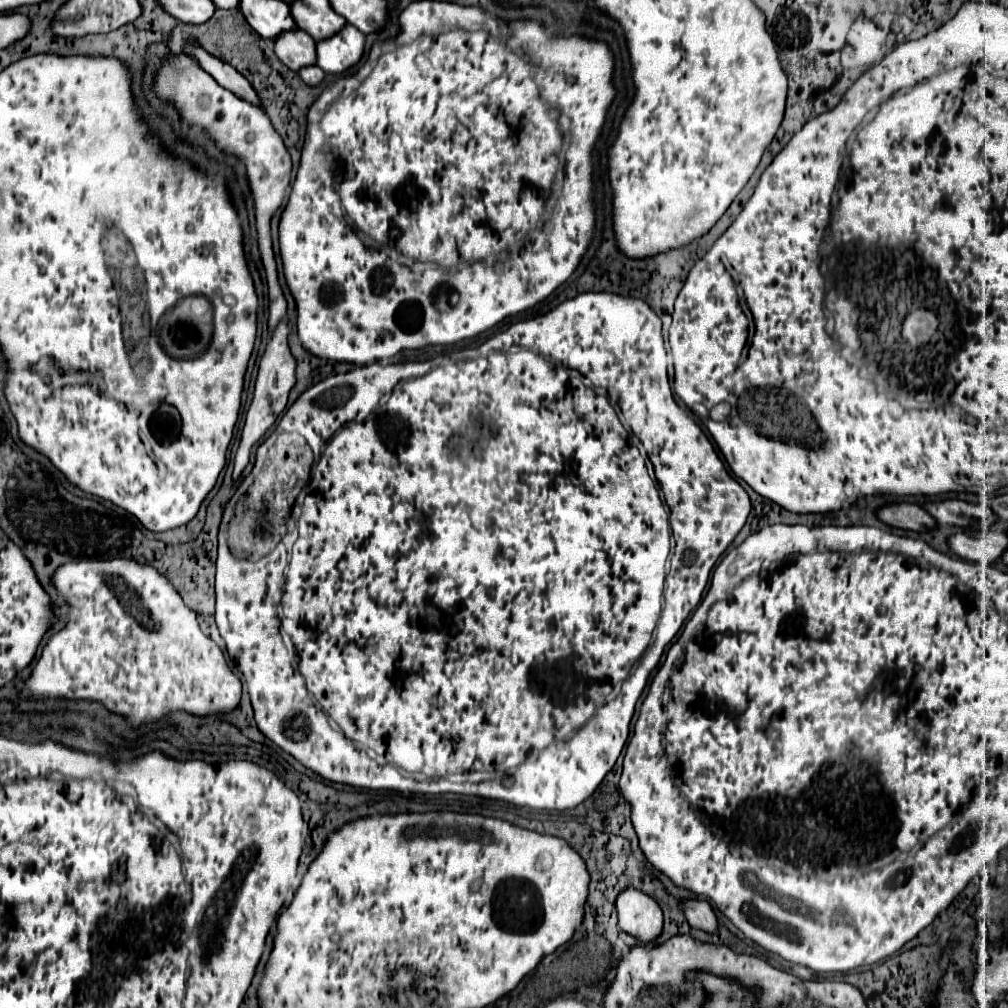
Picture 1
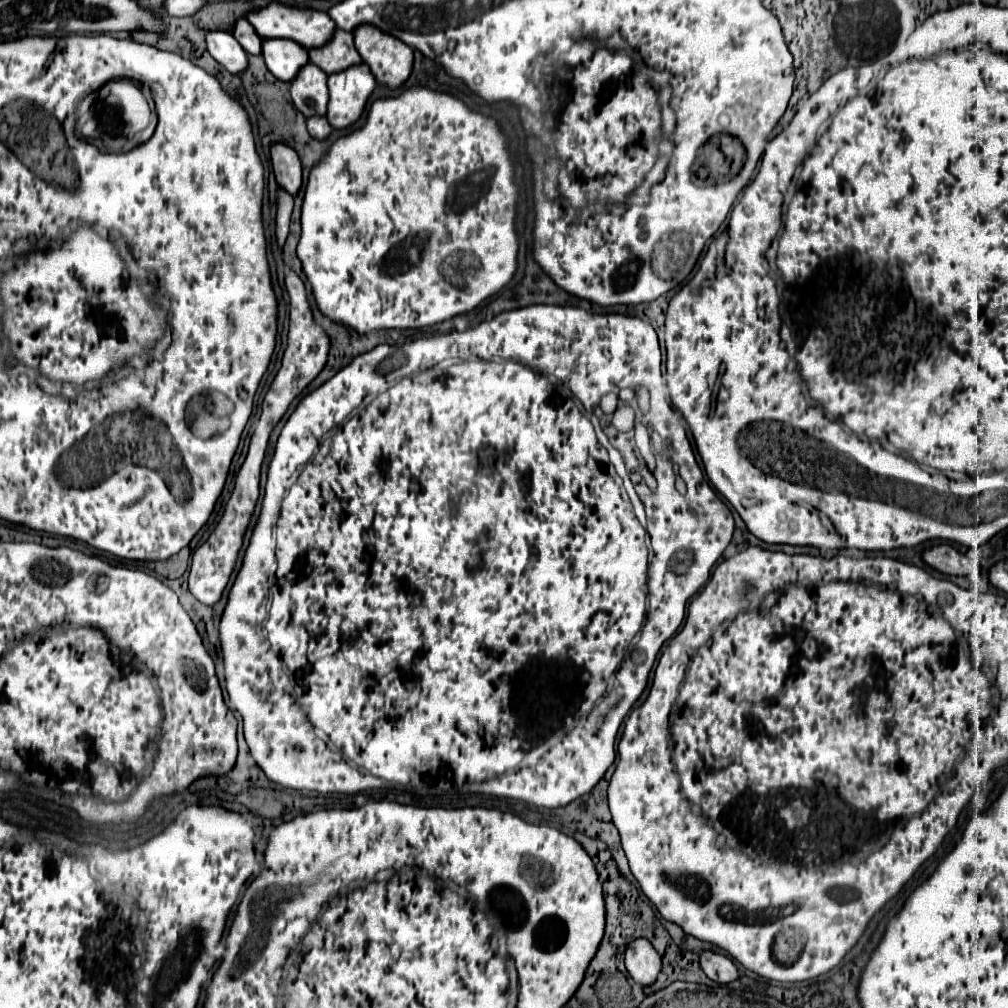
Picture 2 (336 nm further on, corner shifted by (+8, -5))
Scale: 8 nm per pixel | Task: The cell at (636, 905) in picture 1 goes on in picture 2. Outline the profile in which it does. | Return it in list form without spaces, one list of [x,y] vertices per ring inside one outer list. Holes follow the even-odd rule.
[[[638,938],[626,950],[626,968],[634,982],[652,986],[662,970],[662,960],[648,940]]]

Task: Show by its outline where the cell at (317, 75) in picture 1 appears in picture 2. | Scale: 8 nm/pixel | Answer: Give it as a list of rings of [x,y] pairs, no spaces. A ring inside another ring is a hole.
[[[322,116],[322,118],[308,118],[306,120],[308,122],[308,132],[310,132],[310,136],[312,138],[316,138],[316,140],[326,140],[328,136],[330,136],[330,132],[332,132],[332,128],[330,128],[330,124],[328,124],[328,120]]]

